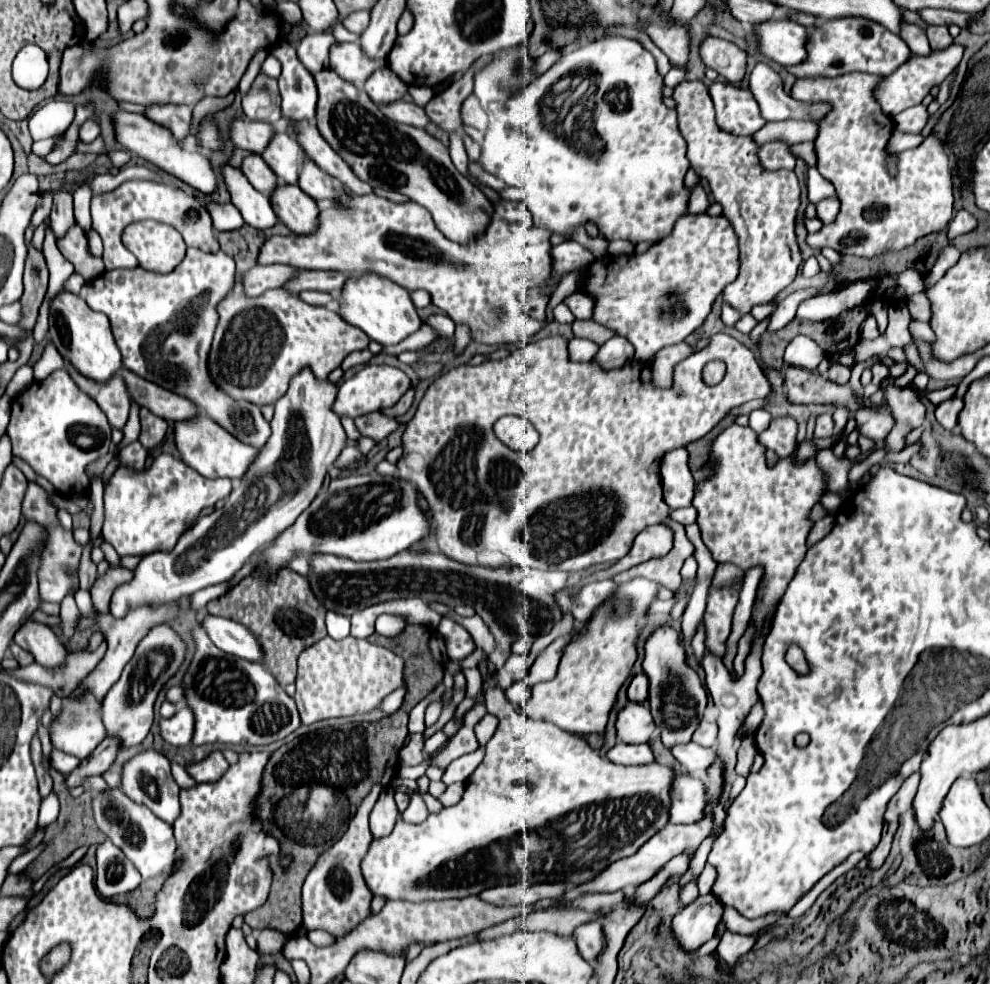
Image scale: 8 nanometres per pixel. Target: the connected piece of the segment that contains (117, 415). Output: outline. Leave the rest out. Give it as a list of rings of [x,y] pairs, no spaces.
[[[65,363],[69,375],[73,377],[73,381],[77,383],[77,387],[87,393],[107,415],[109,423],[115,429],[123,429],[123,425],[127,423],[129,417],[129,405],[131,405],[131,397],[127,393],[125,381],[117,375],[113,375],[109,381],[105,383],[97,383],[85,375],[81,375],[73,365]]]

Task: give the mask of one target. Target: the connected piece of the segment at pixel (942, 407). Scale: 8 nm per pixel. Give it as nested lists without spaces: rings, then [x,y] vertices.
[[[953,397],[953,399],[947,399],[947,401],[939,403],[937,405],[937,419],[939,419],[939,423],[945,429],[949,429],[949,431],[955,429],[961,409],[963,409],[963,397]]]

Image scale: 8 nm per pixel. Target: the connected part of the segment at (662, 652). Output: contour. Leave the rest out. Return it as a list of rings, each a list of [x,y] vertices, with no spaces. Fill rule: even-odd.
[[[671,625],[657,627],[645,641],[645,659],[643,671],[649,677],[649,707],[655,725],[661,731],[663,745],[669,749],[673,745],[685,745],[691,741],[693,731],[697,729],[703,709],[707,705],[707,691],[695,669],[687,665],[687,651],[681,641],[679,631]]]

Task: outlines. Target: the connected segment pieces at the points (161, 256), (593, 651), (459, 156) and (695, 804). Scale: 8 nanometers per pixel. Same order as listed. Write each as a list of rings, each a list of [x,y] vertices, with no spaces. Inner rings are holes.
[[[142,222],[132,223],[124,229],[122,242],[137,257],[139,267],[155,273],[169,273],[185,257],[183,237],[166,224],[149,228]]]
[[[643,577],[619,583],[615,597],[597,609],[597,613],[585,625],[583,633],[563,649],[557,675],[551,681],[543,681],[531,687],[531,699],[523,707],[525,713],[535,721],[549,721],[569,733],[603,733],[609,711],[615,705],[617,691],[631,675],[633,663],[637,659],[637,621],[645,615],[649,603],[657,597],[659,587],[661,585],[657,581]]]
[[[455,133],[451,135],[449,151],[451,151],[451,159],[453,159],[455,167],[457,167],[463,175],[469,175],[469,171],[467,171],[467,161],[469,161],[469,157],[467,157],[467,153],[465,153],[465,147],[463,147],[461,137],[459,137],[459,135],[455,135]]]
[[[683,771],[673,777],[671,783],[671,809],[669,823],[693,823],[701,817],[701,809],[705,809],[705,783],[691,773]]]

